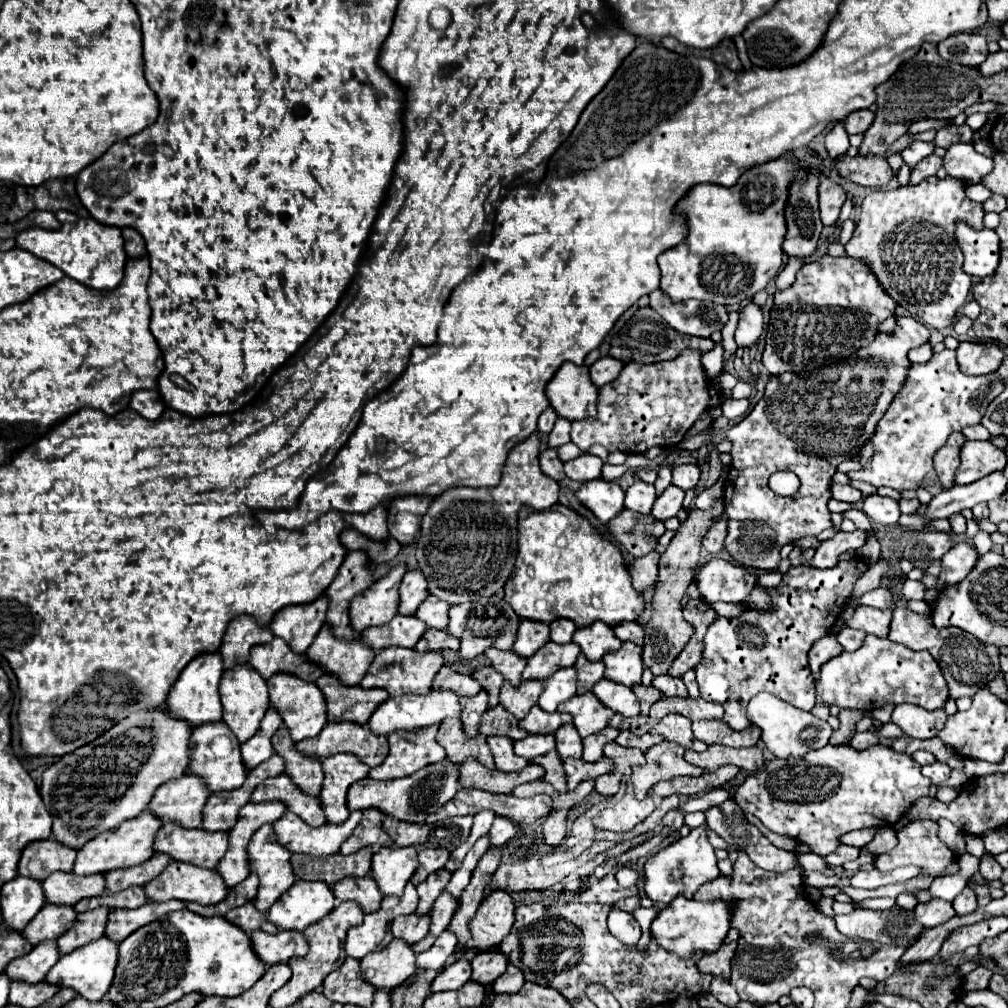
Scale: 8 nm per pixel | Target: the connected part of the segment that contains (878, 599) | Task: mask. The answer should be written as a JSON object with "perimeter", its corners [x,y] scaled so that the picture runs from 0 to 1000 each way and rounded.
{"perimeter":[[[869,583],[849,595],[853,601],[865,601],[865,603],[883,603],[885,601],[885,589],[881,583]]]}

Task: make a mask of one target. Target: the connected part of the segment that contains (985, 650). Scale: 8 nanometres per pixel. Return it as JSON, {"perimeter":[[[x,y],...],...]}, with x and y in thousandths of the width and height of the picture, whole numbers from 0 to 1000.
{"perimeter":[[[901,603],[887,605],[881,633],[891,639],[897,639],[905,645],[921,645],[925,649],[925,653],[931,657],[931,661],[935,663],[935,669],[940,677],[942,692],[946,692],[946,694],[952,690],[966,690],[966,687],[970,687],[970,683],[978,681],[992,667],[992,657],[990,657],[992,645],[988,641],[974,639],[972,635],[968,635],[966,631],[962,631],[960,627],[954,627],[950,623],[931,625],[923,617],[923,613],[907,609]]]}

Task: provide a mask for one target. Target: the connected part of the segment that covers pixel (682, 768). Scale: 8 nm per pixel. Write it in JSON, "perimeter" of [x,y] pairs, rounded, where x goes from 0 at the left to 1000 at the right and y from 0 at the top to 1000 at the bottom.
{"perimeter":[[[655,736],[641,746],[641,758],[627,762],[629,788],[641,792],[647,780],[655,774],[667,774],[671,770],[694,770],[698,764],[679,754],[679,742],[669,736]]]}

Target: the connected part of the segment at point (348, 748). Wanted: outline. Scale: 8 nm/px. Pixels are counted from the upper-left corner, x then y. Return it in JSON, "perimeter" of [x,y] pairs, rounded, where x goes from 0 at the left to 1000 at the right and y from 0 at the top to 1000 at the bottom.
{"perimeter":[[[335,716],[323,718],[312,734],[300,734],[294,738],[294,744],[308,752],[325,752],[337,746],[347,746],[355,750],[363,760],[371,762],[381,756],[385,750],[385,734],[381,730],[373,730],[365,724],[365,720]]]}

